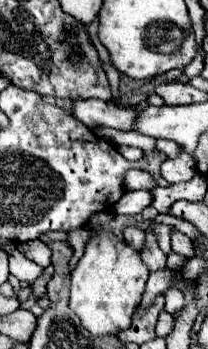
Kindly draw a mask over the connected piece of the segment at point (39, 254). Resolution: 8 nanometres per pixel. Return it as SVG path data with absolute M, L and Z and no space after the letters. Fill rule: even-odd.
M41 240L17 244L17 249L36 264L46 268L51 263L51 250Z

